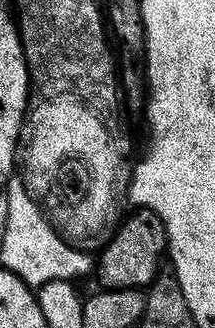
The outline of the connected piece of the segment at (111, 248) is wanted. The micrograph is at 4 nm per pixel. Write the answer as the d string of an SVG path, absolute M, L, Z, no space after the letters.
M151 212L132 213L123 225L114 230L113 237L102 246L96 257L99 286L102 289L142 289L158 276L164 254L168 249L166 228L160 215Z

